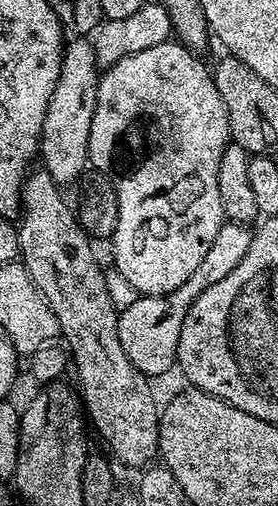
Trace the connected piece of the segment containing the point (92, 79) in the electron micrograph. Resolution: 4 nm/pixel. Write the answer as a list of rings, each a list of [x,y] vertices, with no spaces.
[[[74,37],[71,40],[71,43],[69,40],[65,44],[62,52],[60,77],[56,81],[56,89],[52,89],[52,97],[44,113],[40,140],[41,166],[52,177],[52,181],[59,185],[67,185],[66,183],[72,182],[74,178],[77,180],[87,170],[90,153],[88,141],[100,78],[99,68],[94,62],[91,40],[86,37]]]

